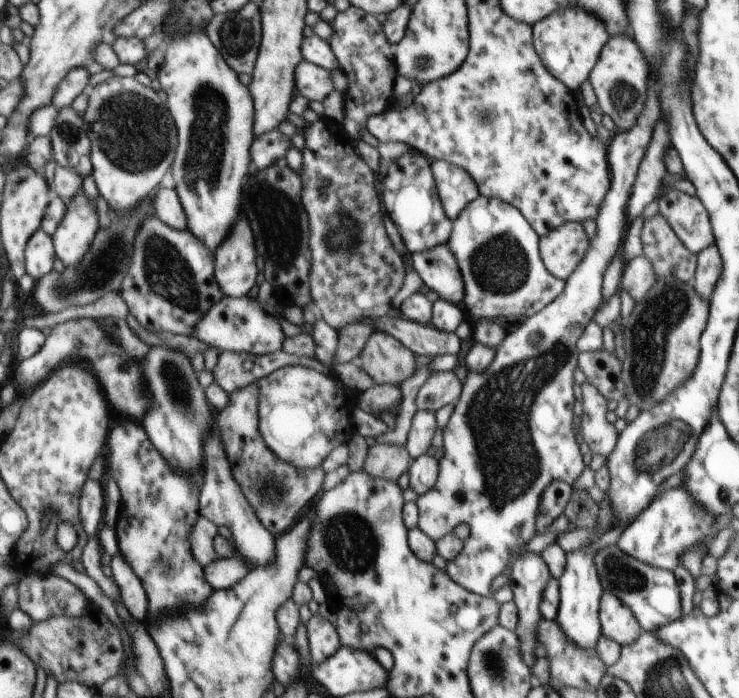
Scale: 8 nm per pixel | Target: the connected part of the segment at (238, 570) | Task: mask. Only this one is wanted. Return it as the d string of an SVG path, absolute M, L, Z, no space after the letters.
M238 554L230 558L217 558L203 568L204 578L213 589L226 589L240 582L248 574L248 564Z

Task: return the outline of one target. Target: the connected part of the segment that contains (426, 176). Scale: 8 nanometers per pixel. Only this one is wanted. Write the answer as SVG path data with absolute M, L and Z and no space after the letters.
M410 150L402 158L390 164L388 174L382 181L384 212L387 212L396 224L410 254L447 244L453 230L453 221L444 214L442 202L438 198L438 190L429 162L430 160L424 155Z

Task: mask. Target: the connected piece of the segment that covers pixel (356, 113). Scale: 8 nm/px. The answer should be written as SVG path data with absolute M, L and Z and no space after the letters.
M350 6L346 11L339 11L331 22L334 32L329 44L349 84L346 94L343 94L344 118L341 125L353 141L362 140L360 131L367 128L366 120L370 116L382 114L391 108L394 100L394 82L399 74L392 45L386 40L382 24L376 17Z

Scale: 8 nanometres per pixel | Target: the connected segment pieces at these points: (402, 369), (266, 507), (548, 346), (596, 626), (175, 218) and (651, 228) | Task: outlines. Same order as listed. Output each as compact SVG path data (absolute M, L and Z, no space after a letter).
M377 331L355 361L378 385L398 385L416 373L416 356L390 334Z
M252 382L244 388L229 393L228 405L217 410L216 428L220 432L226 460L230 462L230 470L250 506L262 526L266 526L272 534L286 532L300 514L305 514L322 493L325 473L321 467L296 468L284 460L280 460L266 446L259 432L258 384Z
M649 78L648 80L648 100L646 100L646 106L644 106L644 112L640 114L636 126L631 130L622 132L622 134L616 134L612 137L612 142L607 146L607 162L609 167L609 172L611 175L611 184L610 189L606 192L604 200L600 202L600 210L598 210L598 216L594 220L596 224L596 232L594 236L590 238L588 236L588 250L584 254L584 258L580 260L580 264L576 266L576 270L572 272L566 278L564 290L560 292L560 295L546 306L543 310L540 310L537 314L534 314L531 318L522 321L522 324L517 327L514 331L502 340L502 343L499 344L496 350L496 355L492 363L482 372L467 372L468 376L464 380L463 388L460 394L460 400L458 404L454 406L454 413L450 416L448 424L443 429L444 433L444 444L442 448L442 458L439 460L440 472L438 474L437 482L434 484L434 487L426 494L421 495L418 500L416 500L417 508L419 510L419 520L418 528L422 530L424 534L428 536L432 541L436 542L440 538L444 538L446 534L453 533L453 530L456 526L461 523L466 523L470 527L470 534L466 540L463 542L463 548L460 554L454 558L454 560L448 561L448 566L446 566L445 572L460 586L472 594L476 594L482 597L490 597L491 594L491 585L494 578L503 574L506 566L512 562L512 553L521 552L524 547L532 540L536 535L536 514L538 514L538 506L540 506L540 498L544 493L544 488L553 482L554 480L565 481L571 486L578 479L578 477L584 472L586 464L583 462L582 454L580 453L580 441L579 436L574 434L574 404L576 397L574 395L574 372L577 368L577 359L579 356L580 349L576 347L578 339L583 334L586 326L594 318L594 314L598 312L604 298L602 293L602 282L604 274L608 269L608 264L610 260L616 254L618 246L620 246L620 240L623 240L626 236L626 229L628 228L627 215L626 215L626 206L628 205L628 198L630 198L630 192L632 192L632 186L636 181L636 172L638 172L638 166L644 158L644 152L650 144L652 139L652 130L654 130L654 124L661 120L662 110L658 108L660 102L658 102L658 92L656 92L658 84Z
M590 546L574 552L566 552L566 568L558 579L559 608L556 621L568 640L572 640L580 648L595 648L598 638L602 636L598 610L600 610L603 587L600 584L594 558L595 554Z
M160 186L151 197L157 218L168 226L175 227L176 230L186 230L186 216L174 189Z
M660 215L644 220L642 228L644 255L654 268L657 278L674 276L681 282L692 282L697 266L696 254L690 252Z

